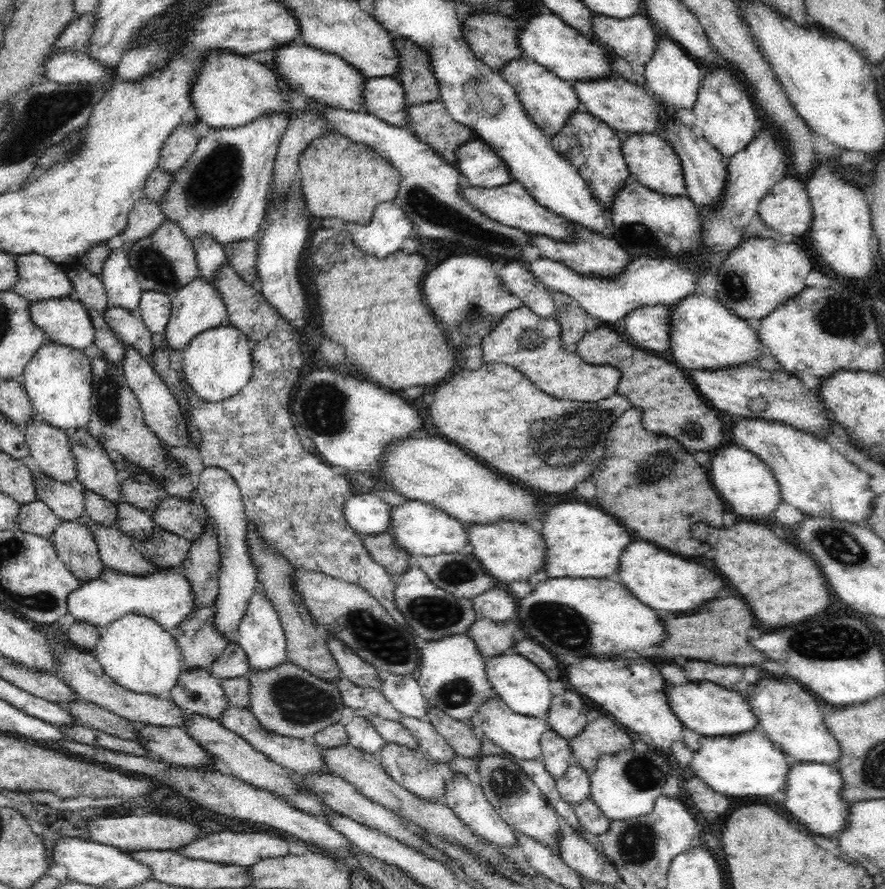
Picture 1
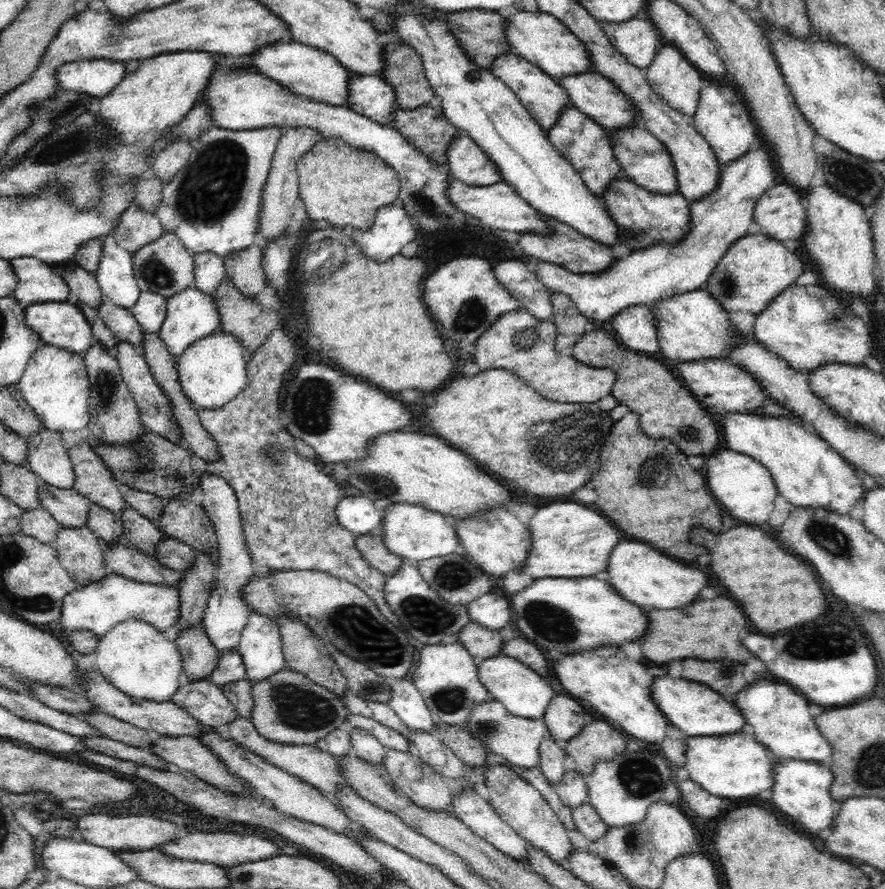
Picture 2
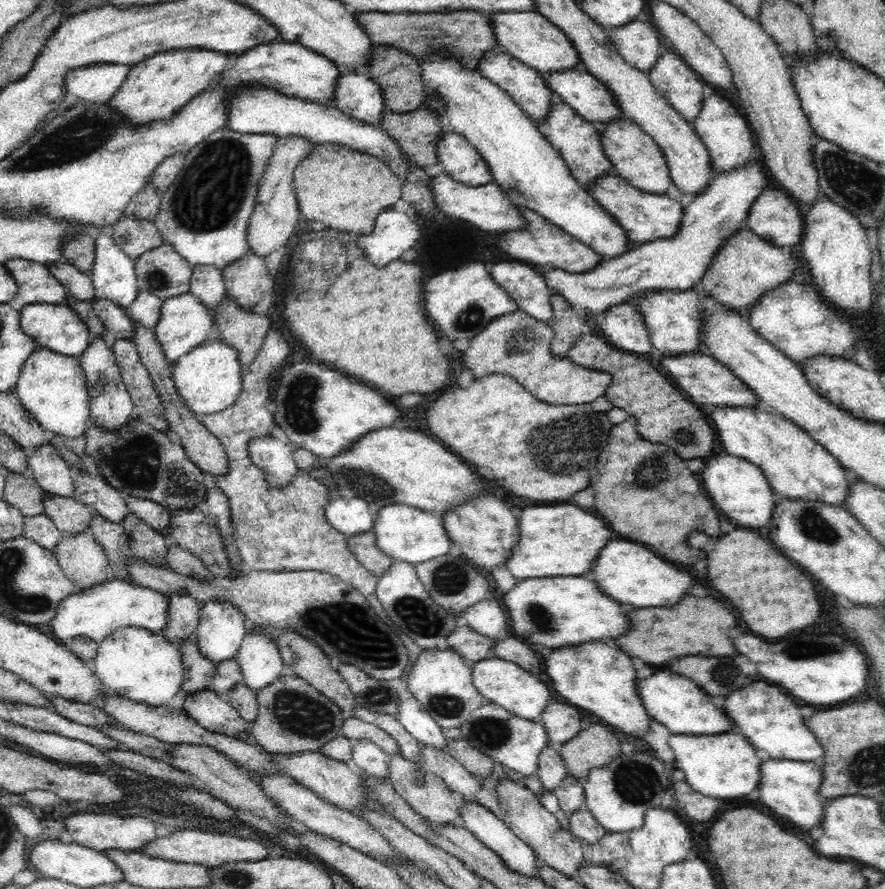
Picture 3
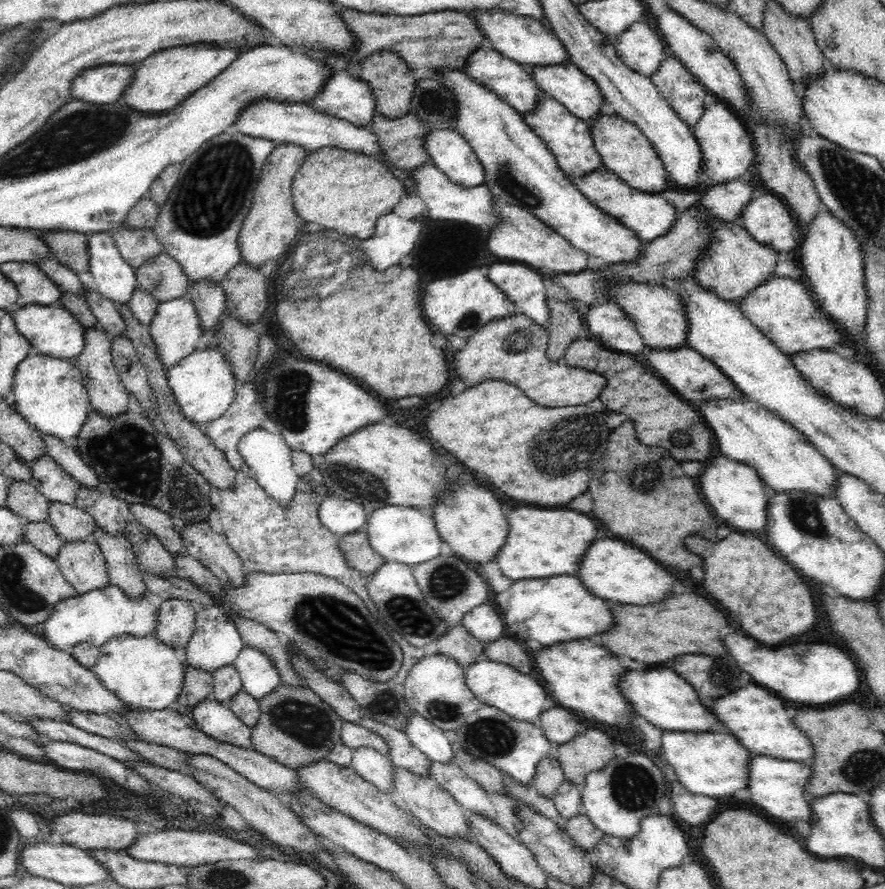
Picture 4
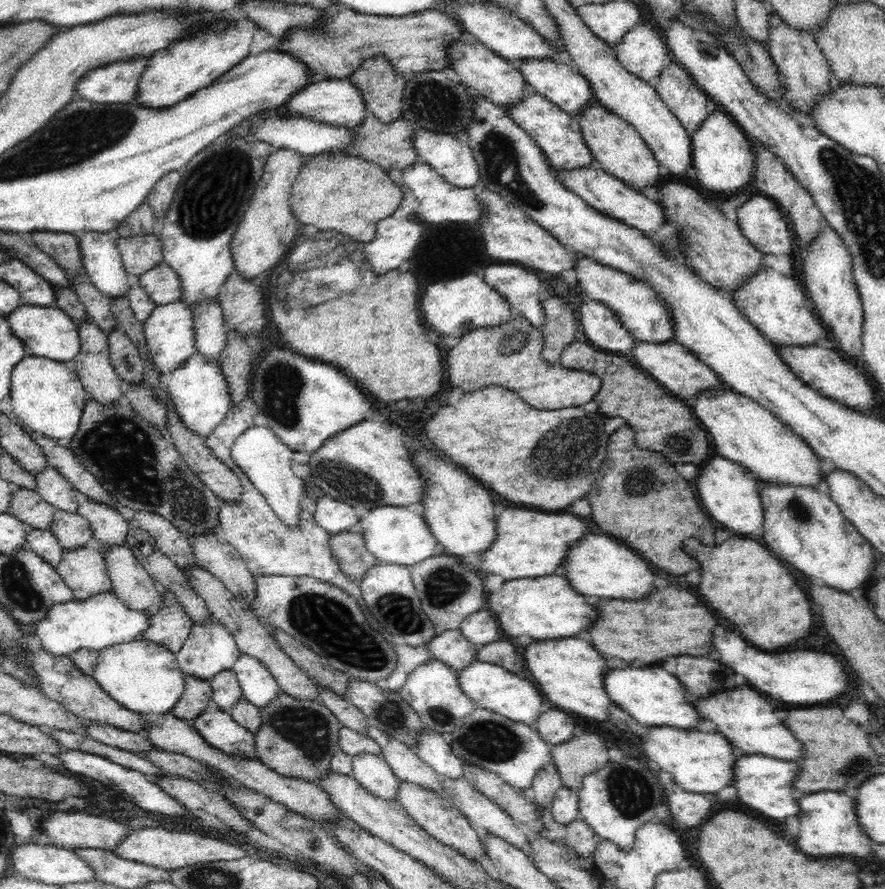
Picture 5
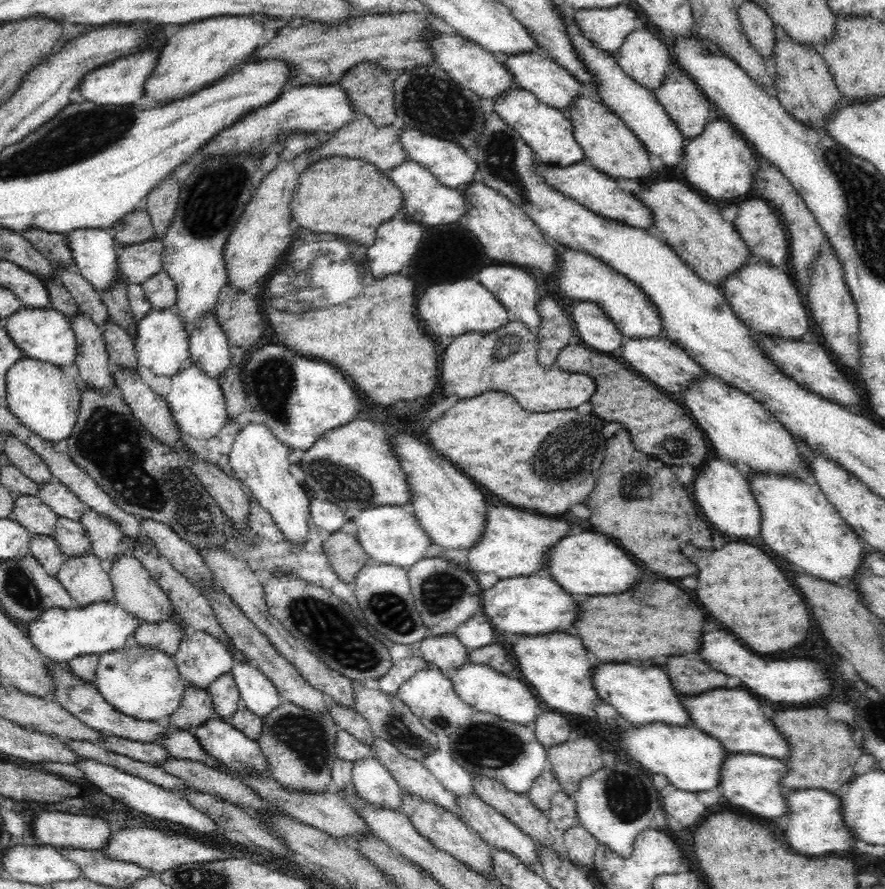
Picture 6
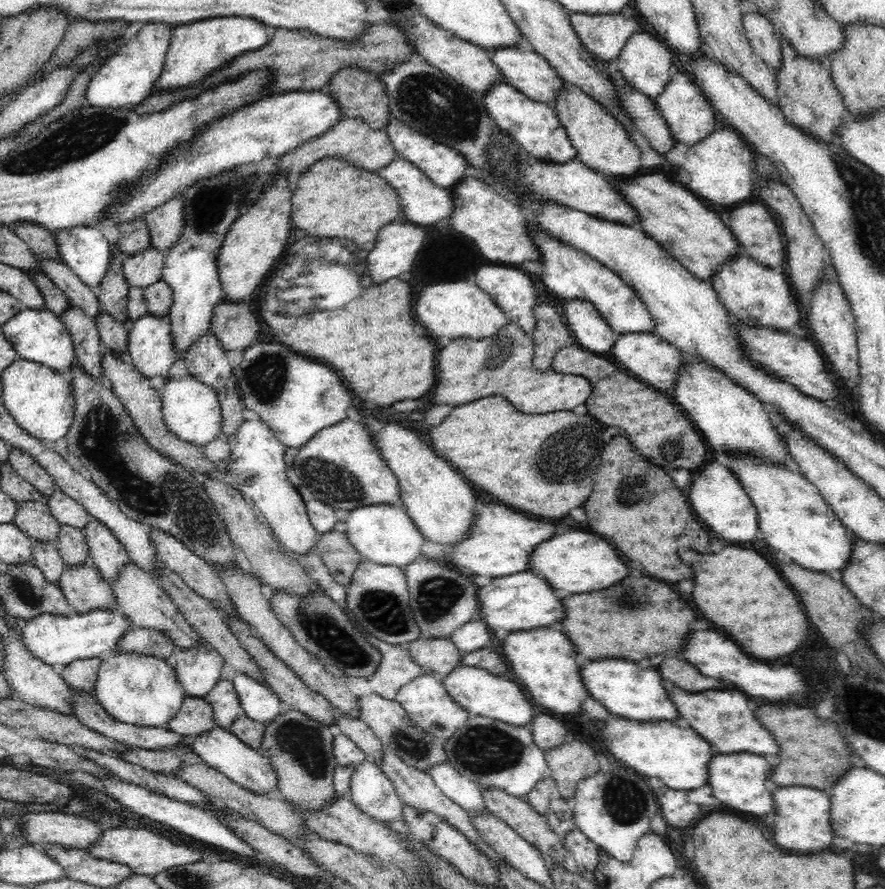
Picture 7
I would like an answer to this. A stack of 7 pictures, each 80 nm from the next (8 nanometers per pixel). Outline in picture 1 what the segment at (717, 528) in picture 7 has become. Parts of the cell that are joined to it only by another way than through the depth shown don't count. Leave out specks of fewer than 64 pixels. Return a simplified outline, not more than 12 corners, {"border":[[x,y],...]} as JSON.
{"border":[[714,450],[709,476],[737,518],[770,520],[783,499],[752,451]]}

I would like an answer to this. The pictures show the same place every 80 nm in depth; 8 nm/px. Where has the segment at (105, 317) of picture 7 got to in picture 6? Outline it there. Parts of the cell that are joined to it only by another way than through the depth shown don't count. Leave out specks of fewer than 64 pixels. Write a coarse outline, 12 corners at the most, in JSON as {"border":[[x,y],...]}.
{"border":[[112,322],[102,329],[110,363],[138,367],[130,334]]}

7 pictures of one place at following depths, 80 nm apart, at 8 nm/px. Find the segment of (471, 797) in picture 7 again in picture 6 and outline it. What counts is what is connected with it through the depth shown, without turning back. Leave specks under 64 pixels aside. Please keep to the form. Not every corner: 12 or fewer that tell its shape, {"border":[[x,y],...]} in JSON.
{"border":[[432,748],[421,761],[455,797],[475,794],[472,776],[450,752]]}

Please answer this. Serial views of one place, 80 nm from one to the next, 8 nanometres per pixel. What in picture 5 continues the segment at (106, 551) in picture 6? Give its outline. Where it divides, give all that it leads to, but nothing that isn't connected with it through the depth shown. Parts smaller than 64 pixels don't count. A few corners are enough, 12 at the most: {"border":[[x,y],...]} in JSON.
{"border":[[85,498],[76,512],[88,519],[93,545],[127,542],[130,521],[115,506]]}

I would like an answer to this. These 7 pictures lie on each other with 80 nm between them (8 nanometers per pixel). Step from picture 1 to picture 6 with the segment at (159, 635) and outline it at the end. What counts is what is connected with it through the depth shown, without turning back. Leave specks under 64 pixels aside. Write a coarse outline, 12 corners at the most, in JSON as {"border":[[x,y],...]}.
{"border":[[128,643],[67,662],[106,702],[166,723],[188,681],[172,655]]}

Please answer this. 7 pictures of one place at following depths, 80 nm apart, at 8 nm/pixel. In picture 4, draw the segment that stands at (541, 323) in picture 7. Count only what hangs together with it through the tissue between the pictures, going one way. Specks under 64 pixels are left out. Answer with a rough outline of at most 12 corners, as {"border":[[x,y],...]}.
{"border":[[547,298],[547,357],[588,336],[582,309]]}

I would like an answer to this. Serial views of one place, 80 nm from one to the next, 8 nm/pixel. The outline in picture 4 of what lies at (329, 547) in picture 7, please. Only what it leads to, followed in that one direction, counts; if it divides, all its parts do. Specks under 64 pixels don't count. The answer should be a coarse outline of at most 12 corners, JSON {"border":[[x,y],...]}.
{"border":[[364,530],[343,535],[348,565],[371,575],[386,563]]}

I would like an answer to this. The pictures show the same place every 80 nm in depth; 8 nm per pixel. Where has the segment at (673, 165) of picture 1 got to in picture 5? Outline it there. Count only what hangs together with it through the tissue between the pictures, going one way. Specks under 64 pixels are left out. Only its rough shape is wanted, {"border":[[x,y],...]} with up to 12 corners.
{"border":[[597,101],[576,114],[597,168],[640,188],[665,180],[639,132]]}

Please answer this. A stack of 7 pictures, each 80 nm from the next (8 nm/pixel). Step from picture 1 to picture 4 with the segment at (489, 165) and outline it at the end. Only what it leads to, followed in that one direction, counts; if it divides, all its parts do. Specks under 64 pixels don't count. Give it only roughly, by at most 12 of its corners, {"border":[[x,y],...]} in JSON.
{"border":[[452,128],[426,134],[430,161],[452,182],[485,181],[470,143]]}

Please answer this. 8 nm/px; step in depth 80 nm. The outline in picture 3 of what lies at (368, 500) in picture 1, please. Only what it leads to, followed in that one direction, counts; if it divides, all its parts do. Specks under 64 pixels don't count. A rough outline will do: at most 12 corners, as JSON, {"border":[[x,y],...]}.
{"border":[[367,499],[328,501],[327,521],[346,535],[370,531]]}

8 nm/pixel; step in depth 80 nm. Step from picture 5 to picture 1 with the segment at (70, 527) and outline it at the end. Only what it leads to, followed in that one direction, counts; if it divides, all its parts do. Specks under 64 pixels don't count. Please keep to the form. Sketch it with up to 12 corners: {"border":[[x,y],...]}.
{"border":[[43,472],[32,474],[37,498],[61,522],[86,515],[84,493]]}

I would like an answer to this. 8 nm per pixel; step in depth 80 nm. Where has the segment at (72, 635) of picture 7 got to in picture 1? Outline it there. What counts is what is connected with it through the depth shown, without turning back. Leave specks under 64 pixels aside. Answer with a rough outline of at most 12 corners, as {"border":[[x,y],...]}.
{"border":[[177,568],[104,569],[67,598],[78,622],[126,614],[178,627],[195,605]]}

